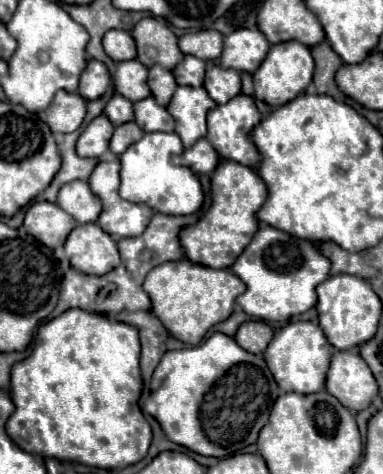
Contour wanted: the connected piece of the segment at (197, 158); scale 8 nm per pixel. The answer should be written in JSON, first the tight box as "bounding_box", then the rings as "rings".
{"bounding_box":[178,138,220,174],"rings":[[[200,138],[190,150],[184,152],[184,156],[180,156],[178,162],[188,164],[188,168],[198,174],[212,174],[220,162],[220,156],[206,138]]]}

